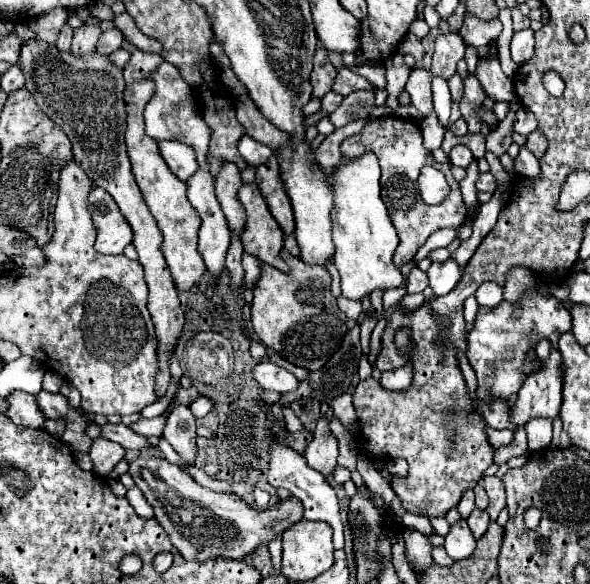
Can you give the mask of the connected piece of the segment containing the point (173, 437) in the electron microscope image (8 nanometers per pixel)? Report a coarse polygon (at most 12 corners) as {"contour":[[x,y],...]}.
{"contour":[[175,406],[163,438],[187,464],[195,458],[195,416]]}

